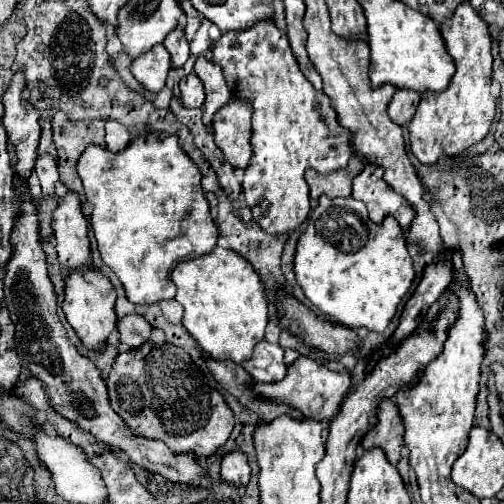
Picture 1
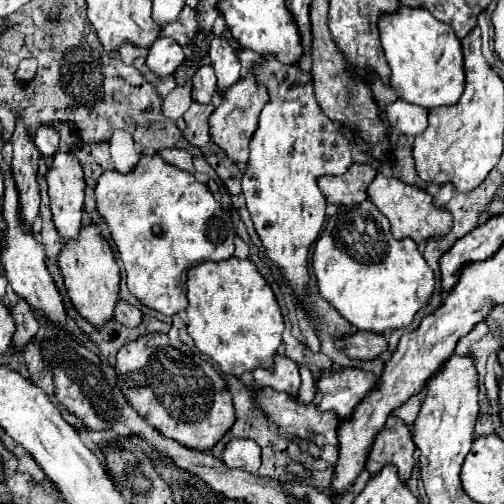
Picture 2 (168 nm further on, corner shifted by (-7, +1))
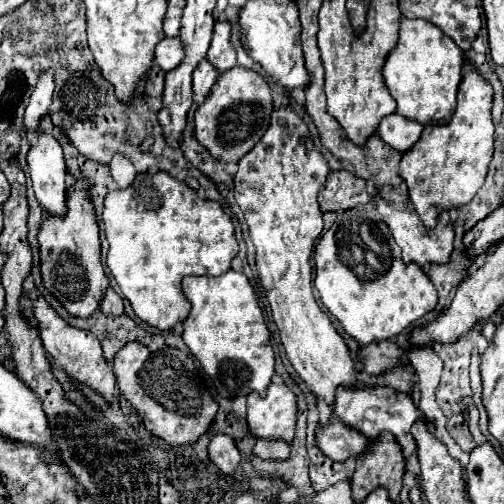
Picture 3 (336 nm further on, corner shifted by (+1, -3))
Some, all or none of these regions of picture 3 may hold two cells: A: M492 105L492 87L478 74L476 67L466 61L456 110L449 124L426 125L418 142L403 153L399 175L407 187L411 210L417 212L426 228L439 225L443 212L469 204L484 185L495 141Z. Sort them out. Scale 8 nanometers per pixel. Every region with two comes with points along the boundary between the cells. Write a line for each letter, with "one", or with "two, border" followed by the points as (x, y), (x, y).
A: one

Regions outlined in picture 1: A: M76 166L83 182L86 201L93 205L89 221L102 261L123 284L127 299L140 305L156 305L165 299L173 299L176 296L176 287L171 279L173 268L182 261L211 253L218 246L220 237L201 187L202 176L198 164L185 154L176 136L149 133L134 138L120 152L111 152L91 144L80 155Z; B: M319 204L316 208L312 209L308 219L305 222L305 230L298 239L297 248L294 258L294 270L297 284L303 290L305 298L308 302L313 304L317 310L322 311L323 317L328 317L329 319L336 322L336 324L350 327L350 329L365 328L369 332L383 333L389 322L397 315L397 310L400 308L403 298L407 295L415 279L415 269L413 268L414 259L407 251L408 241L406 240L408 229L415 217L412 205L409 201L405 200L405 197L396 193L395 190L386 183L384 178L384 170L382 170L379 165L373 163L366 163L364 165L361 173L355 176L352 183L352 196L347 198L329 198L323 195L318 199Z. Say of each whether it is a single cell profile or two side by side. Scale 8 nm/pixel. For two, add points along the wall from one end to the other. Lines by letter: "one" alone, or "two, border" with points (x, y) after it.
A: one
B: two, border (352, 197), (365, 206), (373, 221), (380, 223), (387, 216), (392, 216), (406, 232)

